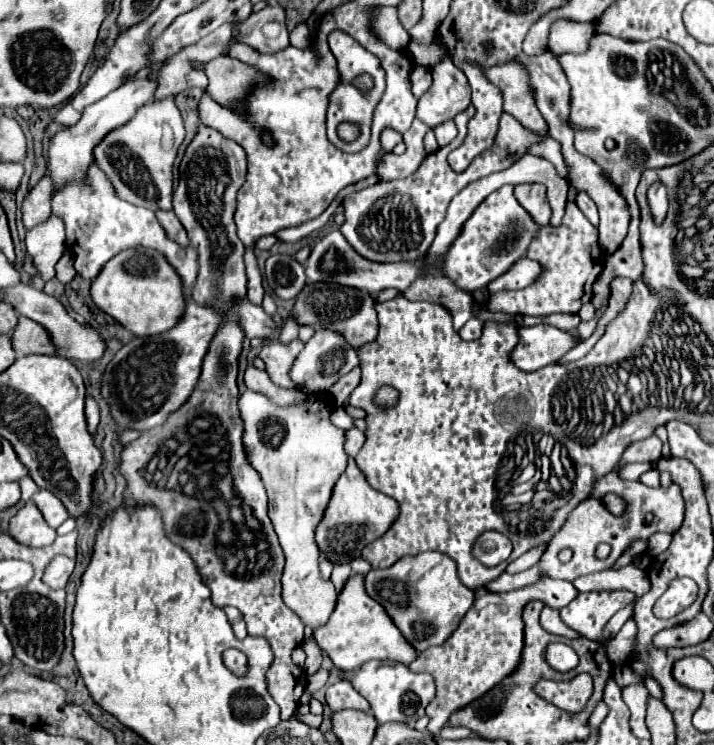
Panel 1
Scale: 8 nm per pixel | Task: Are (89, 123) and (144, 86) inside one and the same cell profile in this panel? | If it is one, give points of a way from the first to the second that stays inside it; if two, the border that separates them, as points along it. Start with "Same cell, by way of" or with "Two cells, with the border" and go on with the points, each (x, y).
Same cell, by way of (95, 115), (123, 107)

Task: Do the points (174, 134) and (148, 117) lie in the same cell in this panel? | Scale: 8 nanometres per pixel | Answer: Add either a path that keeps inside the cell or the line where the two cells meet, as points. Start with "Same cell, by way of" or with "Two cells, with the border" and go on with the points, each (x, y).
Same cell, by way of (174, 122)

